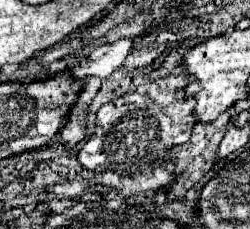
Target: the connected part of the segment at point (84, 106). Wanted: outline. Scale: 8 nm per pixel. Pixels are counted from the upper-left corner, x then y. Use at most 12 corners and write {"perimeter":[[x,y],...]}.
{"perimeter":[[86,77],[86,87],[60,133],[72,151],[86,137],[90,103],[100,79]]}

